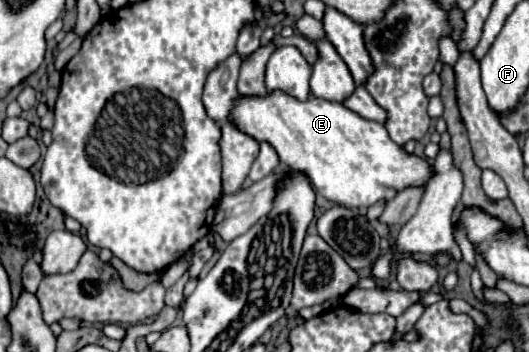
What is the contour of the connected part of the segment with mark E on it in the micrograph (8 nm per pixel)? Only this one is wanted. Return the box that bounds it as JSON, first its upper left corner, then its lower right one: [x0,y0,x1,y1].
[231,91,433,209]

